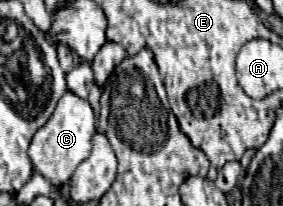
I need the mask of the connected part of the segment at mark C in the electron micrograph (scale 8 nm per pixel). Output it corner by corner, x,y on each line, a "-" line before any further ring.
65,92
61,100
57,102
57,108
53,110
51,118
41,126
29,148
27,156
31,158
33,172
47,178
55,188
61,188
67,184
75,172
75,168
91,154
91,140
95,136
95,114
87,100
81,100
79,96

